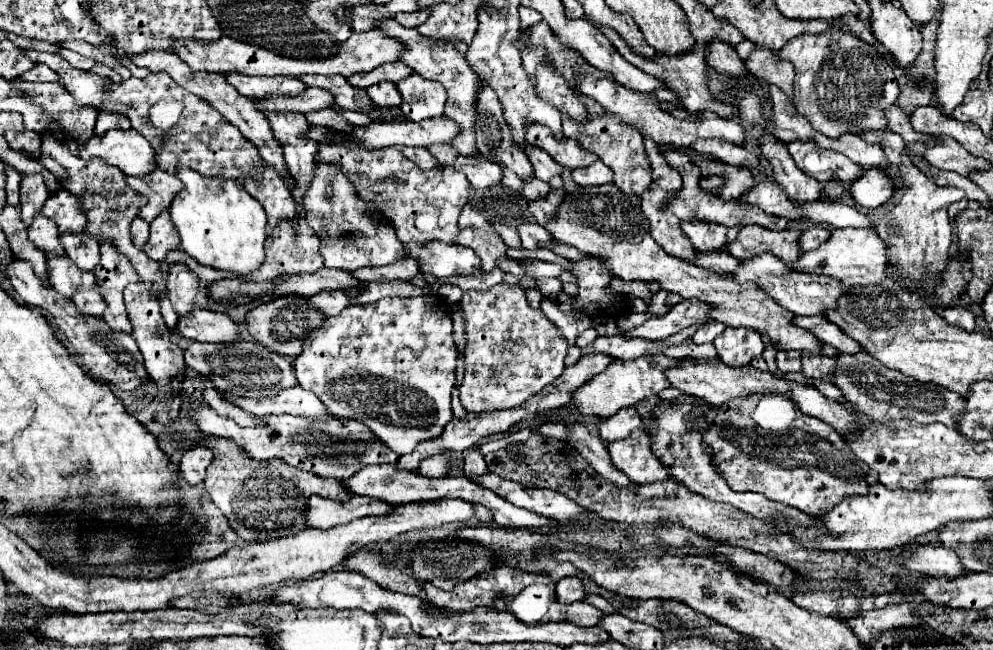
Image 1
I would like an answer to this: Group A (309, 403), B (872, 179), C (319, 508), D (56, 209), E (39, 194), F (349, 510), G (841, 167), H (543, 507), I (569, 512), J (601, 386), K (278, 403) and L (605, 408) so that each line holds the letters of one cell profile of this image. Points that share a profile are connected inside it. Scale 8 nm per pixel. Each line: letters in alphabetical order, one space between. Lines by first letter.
A K
B
C F
D
E
G
H I
J L

